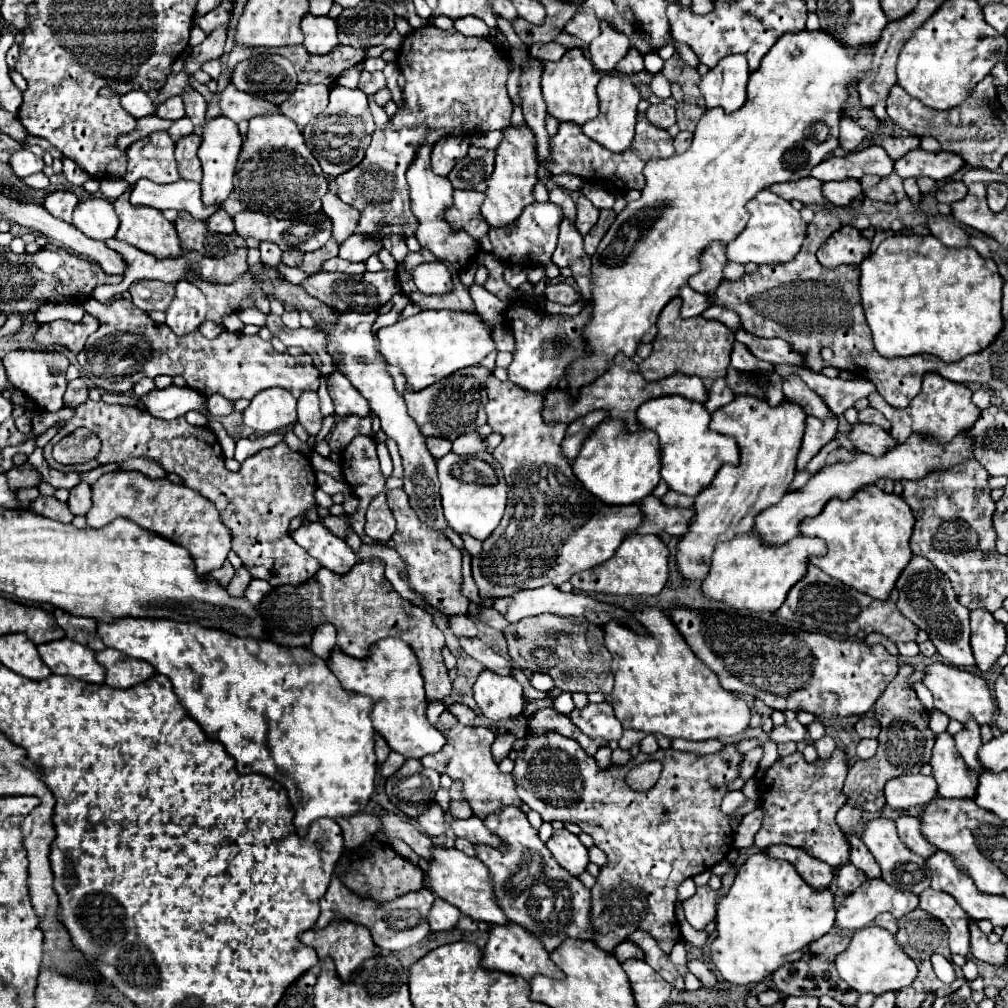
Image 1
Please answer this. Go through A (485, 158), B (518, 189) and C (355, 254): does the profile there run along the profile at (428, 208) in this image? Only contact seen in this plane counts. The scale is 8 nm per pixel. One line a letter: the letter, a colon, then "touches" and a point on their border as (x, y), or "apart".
A: touches (450, 182)
B: apart
C: apart

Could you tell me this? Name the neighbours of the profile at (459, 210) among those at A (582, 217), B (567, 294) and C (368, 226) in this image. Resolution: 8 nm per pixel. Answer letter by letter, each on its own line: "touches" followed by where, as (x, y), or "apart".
A: apart
B: apart
C: apart

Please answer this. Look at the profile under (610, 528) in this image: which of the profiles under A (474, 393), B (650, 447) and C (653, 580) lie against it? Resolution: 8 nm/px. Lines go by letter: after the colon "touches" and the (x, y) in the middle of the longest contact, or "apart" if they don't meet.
A: touches (487, 398)
B: touches (594, 495)
C: touches (604, 561)

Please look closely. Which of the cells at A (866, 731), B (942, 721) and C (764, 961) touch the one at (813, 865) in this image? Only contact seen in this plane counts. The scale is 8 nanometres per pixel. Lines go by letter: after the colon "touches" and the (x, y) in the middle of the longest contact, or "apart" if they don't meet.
A: apart
B: apart
C: touches (795, 869)

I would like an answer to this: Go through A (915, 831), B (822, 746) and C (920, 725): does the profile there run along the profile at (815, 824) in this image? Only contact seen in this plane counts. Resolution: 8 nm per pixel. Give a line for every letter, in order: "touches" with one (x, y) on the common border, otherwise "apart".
A: apart
B: touches (831, 756)
C: touches (842, 786)

